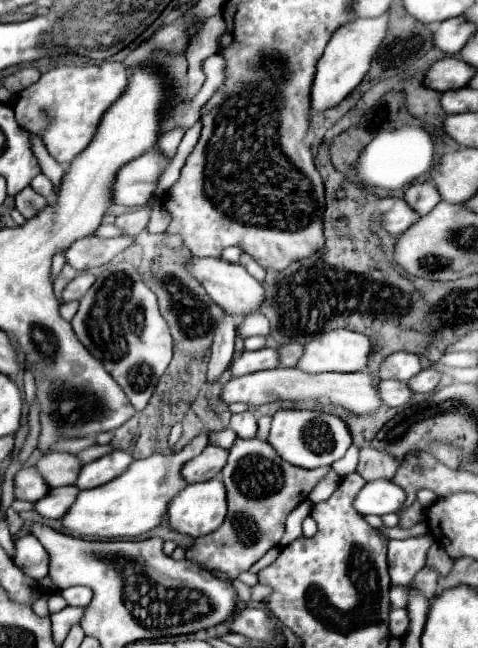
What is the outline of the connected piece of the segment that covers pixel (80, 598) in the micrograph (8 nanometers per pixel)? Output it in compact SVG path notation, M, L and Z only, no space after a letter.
M72 586L72 588L66 588L60 592L64 596L64 600L70 604L70 606L88 606L90 600L92 600L92 590L86 588L86 586Z

